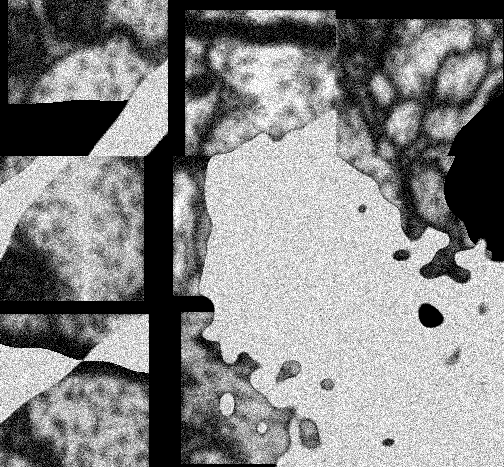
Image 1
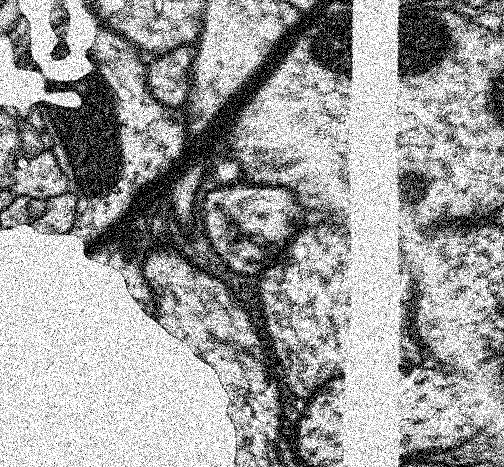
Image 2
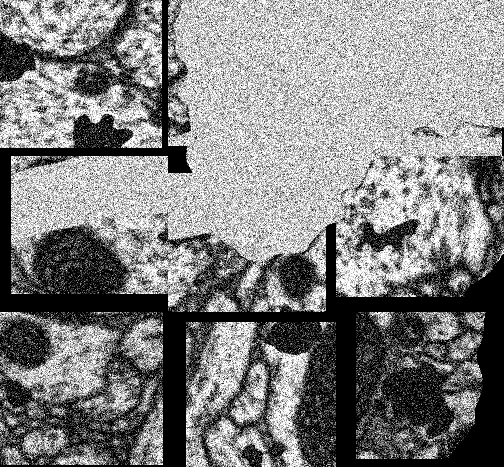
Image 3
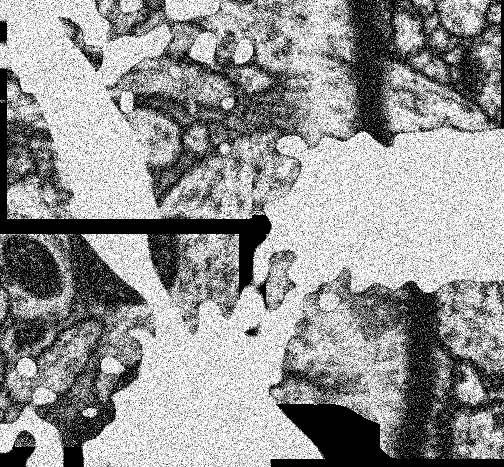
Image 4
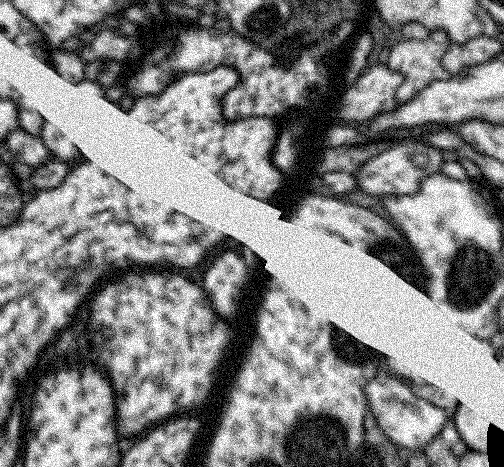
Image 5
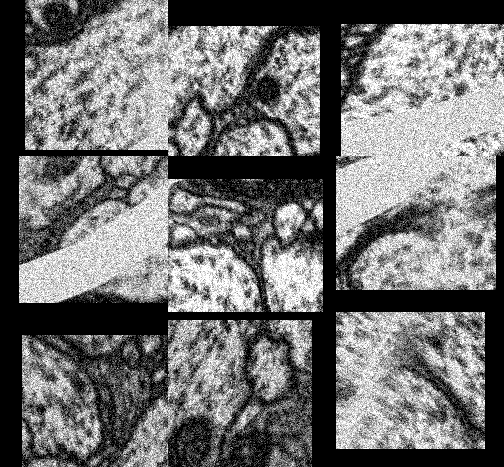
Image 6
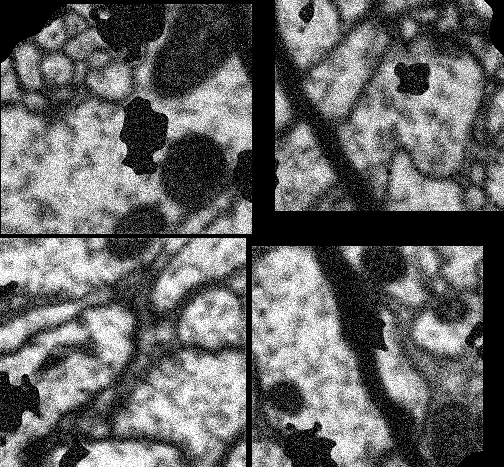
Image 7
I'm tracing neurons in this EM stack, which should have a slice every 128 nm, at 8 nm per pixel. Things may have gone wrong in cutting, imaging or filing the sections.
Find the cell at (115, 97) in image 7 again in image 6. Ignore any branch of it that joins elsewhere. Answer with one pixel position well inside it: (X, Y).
(52, 4)

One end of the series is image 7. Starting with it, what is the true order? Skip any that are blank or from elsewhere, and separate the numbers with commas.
7, 2, 3, 4, 5, 1, 6

